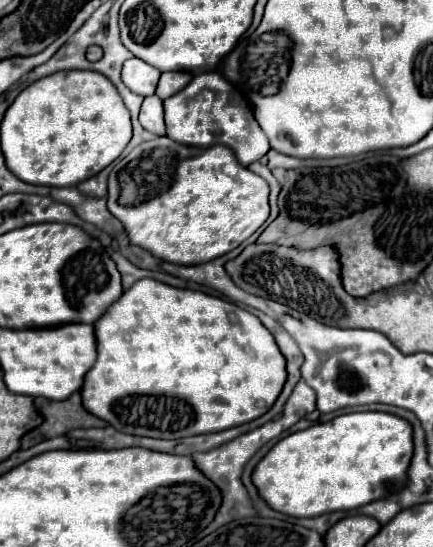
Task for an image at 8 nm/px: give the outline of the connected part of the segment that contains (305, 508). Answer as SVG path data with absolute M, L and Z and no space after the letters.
M384 412L342 414L326 424L314 424L306 430L282 438L256 466L252 480L270 508L294 516L314 518L338 510L354 510L372 500L392 496L408 484L408 462L412 460L412 426L408 420Z

